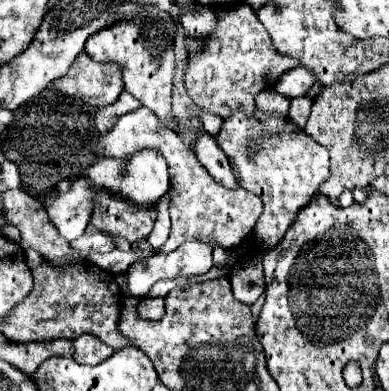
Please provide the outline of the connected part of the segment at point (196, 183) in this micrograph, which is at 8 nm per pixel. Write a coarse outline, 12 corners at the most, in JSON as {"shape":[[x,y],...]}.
{"shape":[[141,106],[96,142],[126,160],[156,150],[170,176],[172,230],[232,250],[250,236],[262,200],[212,180],[194,152]]}

